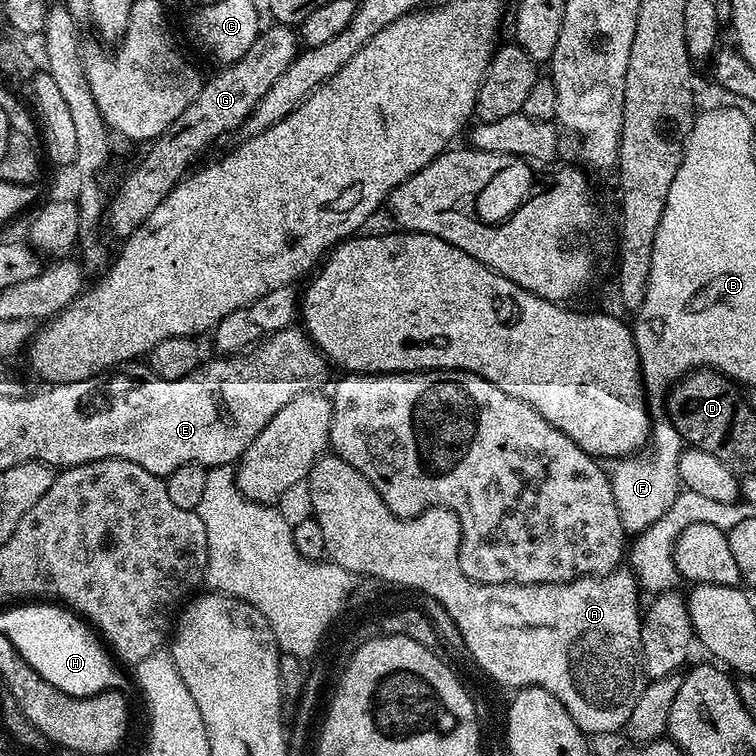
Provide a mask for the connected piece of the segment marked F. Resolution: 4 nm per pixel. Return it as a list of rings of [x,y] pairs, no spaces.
[[[656,413],[650,420],[650,444],[658,449],[652,451],[647,460],[624,458],[610,470],[612,493],[618,507],[619,520],[622,522],[625,535],[638,536],[656,523],[670,508],[682,485],[678,474],[678,462],[684,449],[684,443],[677,428],[667,413]]]

